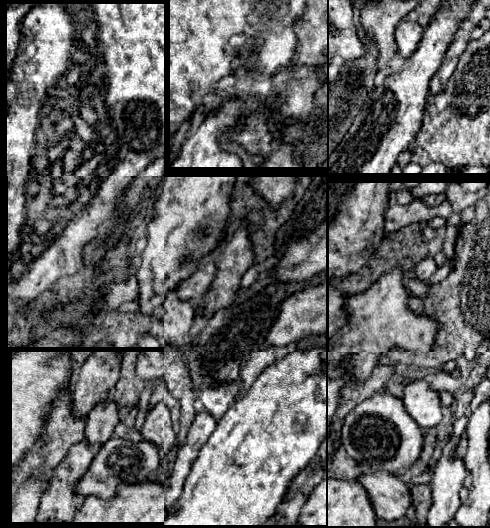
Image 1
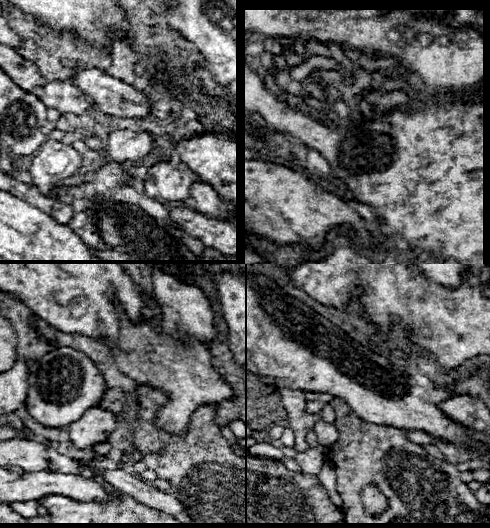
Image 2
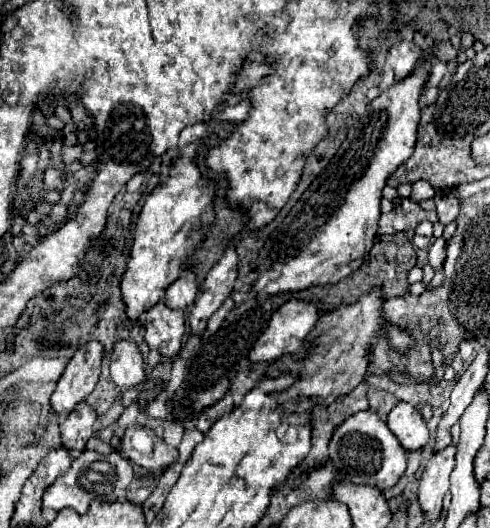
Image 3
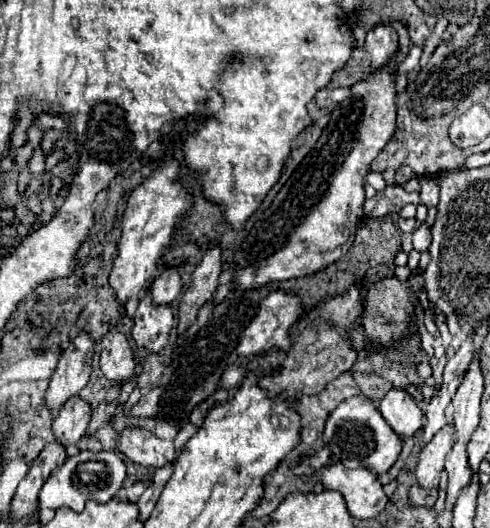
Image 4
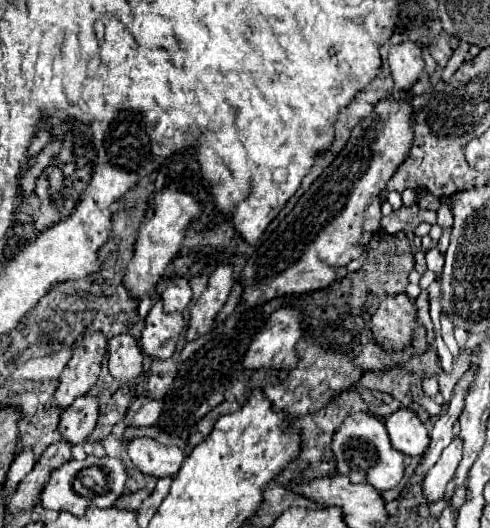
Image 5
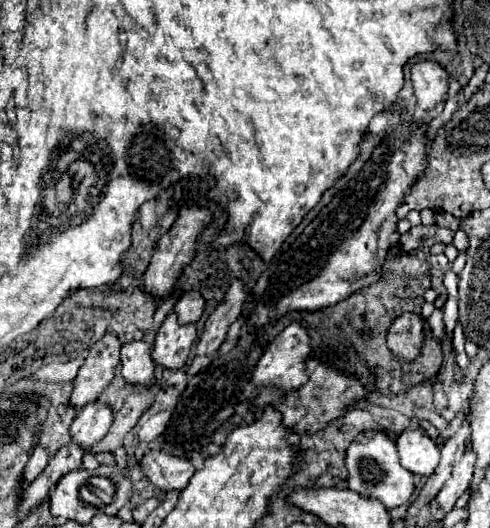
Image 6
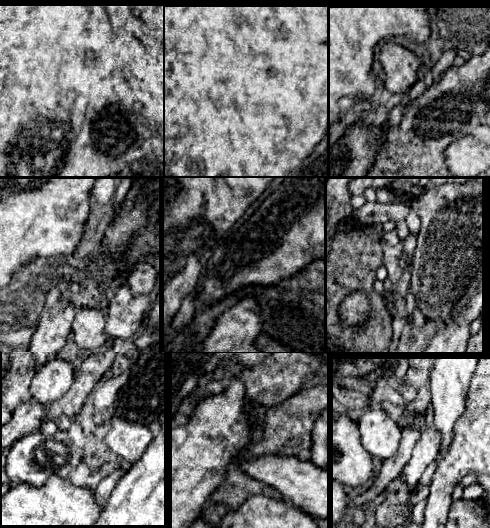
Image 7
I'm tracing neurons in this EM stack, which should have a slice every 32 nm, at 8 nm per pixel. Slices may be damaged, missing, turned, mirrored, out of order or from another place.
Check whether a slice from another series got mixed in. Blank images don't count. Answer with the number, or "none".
none

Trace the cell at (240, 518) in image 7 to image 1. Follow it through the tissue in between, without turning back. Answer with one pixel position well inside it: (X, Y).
(339, 514)

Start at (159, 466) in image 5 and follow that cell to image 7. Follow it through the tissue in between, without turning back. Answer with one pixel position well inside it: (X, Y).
(129, 441)

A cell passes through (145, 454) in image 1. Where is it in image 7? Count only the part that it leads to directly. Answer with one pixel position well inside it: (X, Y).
(36, 458)

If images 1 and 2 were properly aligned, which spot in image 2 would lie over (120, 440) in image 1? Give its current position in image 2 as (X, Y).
(43, 116)

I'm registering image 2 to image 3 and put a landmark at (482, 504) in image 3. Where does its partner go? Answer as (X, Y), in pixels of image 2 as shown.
(13, 503)

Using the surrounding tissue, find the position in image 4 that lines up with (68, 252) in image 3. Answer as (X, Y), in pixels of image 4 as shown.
(54, 251)

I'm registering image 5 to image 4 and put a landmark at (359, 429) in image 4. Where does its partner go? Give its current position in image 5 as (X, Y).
(365, 444)

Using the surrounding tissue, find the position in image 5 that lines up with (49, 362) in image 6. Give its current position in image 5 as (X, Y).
(36, 356)

